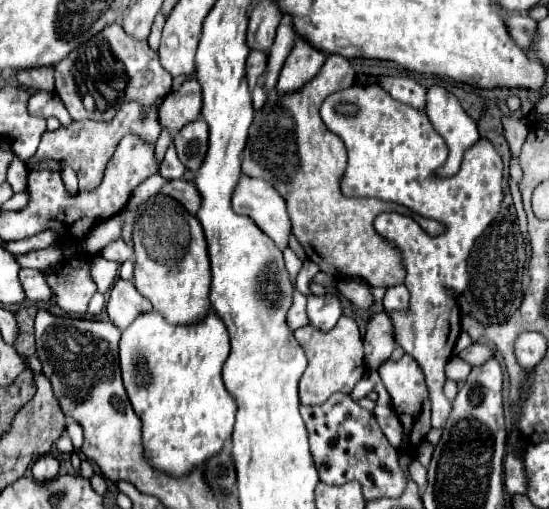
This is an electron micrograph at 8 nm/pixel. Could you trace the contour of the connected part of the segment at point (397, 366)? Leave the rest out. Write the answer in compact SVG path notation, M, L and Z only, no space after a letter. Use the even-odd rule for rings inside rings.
M403 355L399 361L391 361L387 359L381 367L379 367L379 375L381 375L381 381L385 381L385 389L389 391L391 395L391 401L395 405L395 411L401 419L401 425L403 425L403 431L405 431L405 439L403 439L403 445L401 445L401 467L405 469L407 473L407 461L409 461L409 455L405 453L405 447L407 443L411 443L413 447L421 443L421 439L429 433L431 429L431 421L429 421L429 415L431 415L431 405L429 405L429 395L427 395L427 387L425 387L425 381L423 381L423 371L421 367L417 365L417 361L409 355ZM417 419L419 419L419 433L413 433L415 431L415 425L417 425Z

